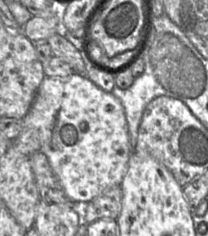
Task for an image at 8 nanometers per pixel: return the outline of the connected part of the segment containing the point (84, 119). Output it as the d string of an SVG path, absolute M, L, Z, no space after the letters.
M86 75L44 77L30 110L22 119L23 127L34 127L40 136L40 151L47 157L67 198L76 205L86 205L107 189L120 185L133 153L128 125L120 101L95 85Z

